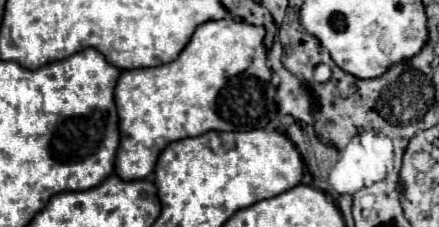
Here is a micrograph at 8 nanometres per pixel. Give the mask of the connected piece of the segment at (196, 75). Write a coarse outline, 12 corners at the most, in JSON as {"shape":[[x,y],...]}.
{"shape":[[206,21],[122,71],[116,175],[276,117],[264,29]]}

